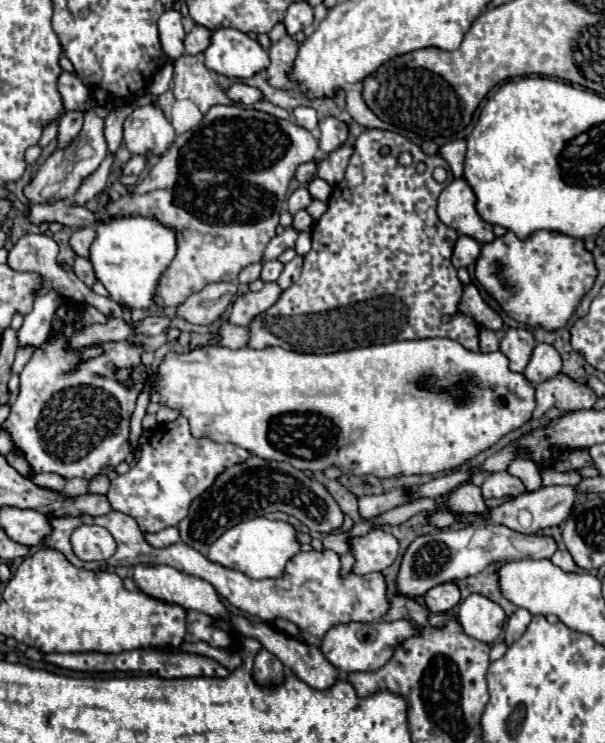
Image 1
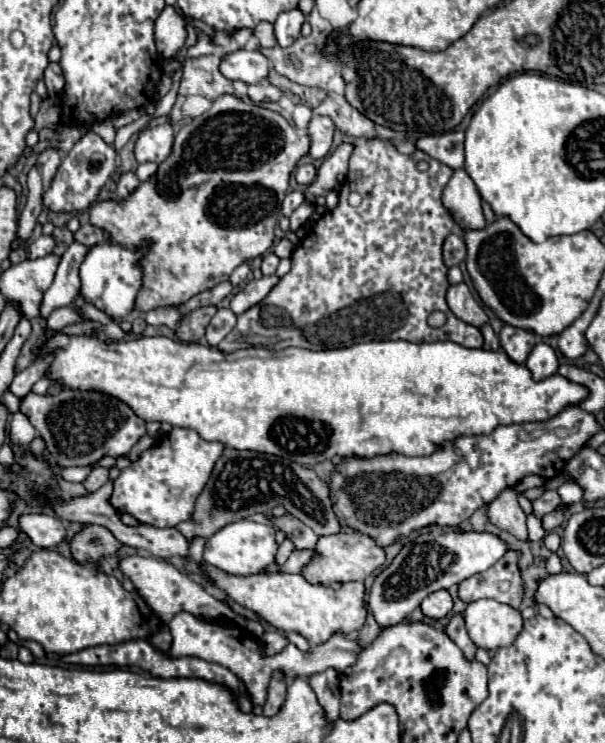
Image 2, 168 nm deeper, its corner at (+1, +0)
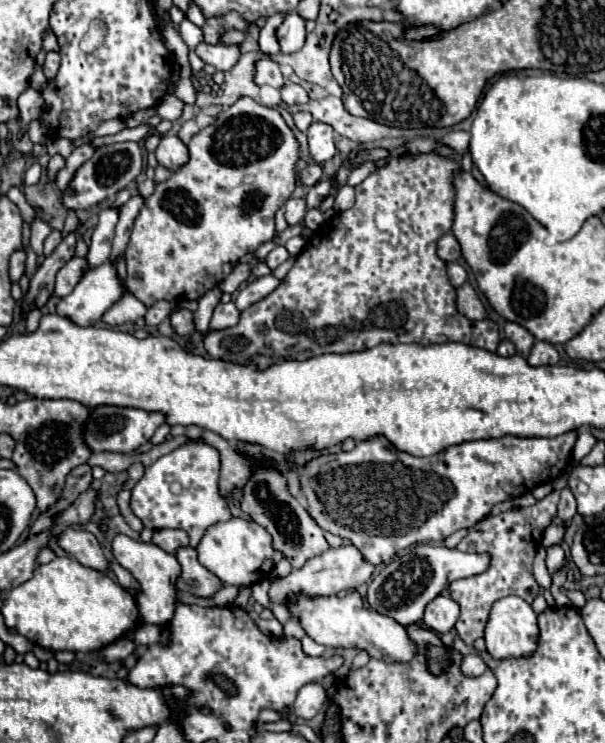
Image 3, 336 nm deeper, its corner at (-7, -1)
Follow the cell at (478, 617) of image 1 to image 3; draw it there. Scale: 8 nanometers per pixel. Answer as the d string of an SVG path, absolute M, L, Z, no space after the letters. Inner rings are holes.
M506 596L492 606L492 614L486 626L486 650L492 658L496 660L506 660L506 658L528 658L534 654L538 646L538 622L536 622L536 612L528 602L516 596Z

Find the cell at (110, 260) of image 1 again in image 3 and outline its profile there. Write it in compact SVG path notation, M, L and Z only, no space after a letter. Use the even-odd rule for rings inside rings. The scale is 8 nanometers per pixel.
M106 262L84 274L78 286L56 304L56 314L78 326L92 326L122 296L114 262Z

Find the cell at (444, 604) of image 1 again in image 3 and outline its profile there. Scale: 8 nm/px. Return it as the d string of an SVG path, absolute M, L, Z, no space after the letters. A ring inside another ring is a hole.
M438 596L434 598L424 612L424 626L434 630L436 634L446 634L454 628L458 620L458 604L450 596Z

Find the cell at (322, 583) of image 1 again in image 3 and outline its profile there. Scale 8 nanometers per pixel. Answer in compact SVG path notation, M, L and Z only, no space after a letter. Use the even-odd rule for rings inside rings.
M350 592L344 598L300 596L292 606L292 614L300 620L302 628L312 640L330 648L366 650L370 658L378 658L384 662L410 662L410 658L414 658L414 654L418 652L418 646L414 646L412 638L406 634L406 628L394 622L394 618L362 606L362 598L358 592Z

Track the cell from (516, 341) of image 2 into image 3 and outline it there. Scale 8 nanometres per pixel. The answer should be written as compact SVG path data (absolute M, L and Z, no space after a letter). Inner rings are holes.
M506 322L504 334L506 334L508 340L512 340L512 342L516 344L516 348L518 348L518 352L520 352L522 356L528 356L530 348L532 348L532 344L534 344L534 336L532 336L524 326L520 326L520 324L516 324L516 322Z

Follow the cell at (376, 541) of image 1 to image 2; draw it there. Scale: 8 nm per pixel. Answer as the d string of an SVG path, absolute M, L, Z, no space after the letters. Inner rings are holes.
M350 531L350 533L336 533L328 537L320 537L316 545L316 557L310 565L304 567L302 575L310 583L322 583L330 585L332 581L364 581L368 575L372 575L374 569L378 569L386 561L384 547L376 545L372 537L366 537L364 533Z

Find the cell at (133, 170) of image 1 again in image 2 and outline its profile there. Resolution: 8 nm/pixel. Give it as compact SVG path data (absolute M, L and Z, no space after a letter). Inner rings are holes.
M128 171L128 173L122 173L122 175L120 175L120 179L118 179L116 193L118 193L118 197L122 199L122 197L126 197L128 193L132 193L132 191L134 191L138 185L140 185L140 181L138 181L136 173L132 173L132 171Z

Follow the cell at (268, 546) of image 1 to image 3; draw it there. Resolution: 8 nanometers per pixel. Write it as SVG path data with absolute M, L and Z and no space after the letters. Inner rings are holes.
M230 518L226 522L216 522L206 530L202 542L196 546L198 562L216 574L224 584L234 586L252 586L254 582L266 580L274 568L272 564L272 538L270 534L252 520Z

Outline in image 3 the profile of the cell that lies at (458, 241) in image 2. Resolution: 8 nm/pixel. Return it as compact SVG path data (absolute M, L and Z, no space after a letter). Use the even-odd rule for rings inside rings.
M444 234L444 236L438 240L436 254L438 254L444 262L456 262L456 260L460 258L460 244L458 244L458 240L456 240L452 234Z

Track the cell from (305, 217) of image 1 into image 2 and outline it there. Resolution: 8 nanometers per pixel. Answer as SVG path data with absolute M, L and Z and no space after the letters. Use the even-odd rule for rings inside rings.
M342 143L338 145L332 155L328 155L324 159L324 163L320 165L318 169L318 175L316 175L316 183L308 185L304 189L304 199L306 203L314 203L314 199L318 195L326 195L328 191L332 191L339 183L344 181L346 177L346 171L348 171L348 159L350 159L350 153L352 153L354 145L350 143Z

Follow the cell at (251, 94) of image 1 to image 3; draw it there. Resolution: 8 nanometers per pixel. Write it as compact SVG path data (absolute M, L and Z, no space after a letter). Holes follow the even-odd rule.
M286 82L286 86L280 90L282 94L282 100L292 106L292 104L306 104L310 98L308 98L308 92L298 86L298 84L292 84L292 82Z

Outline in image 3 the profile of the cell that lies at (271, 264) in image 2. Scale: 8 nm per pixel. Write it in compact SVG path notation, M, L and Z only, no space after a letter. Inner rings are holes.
M276 246L268 256L266 256L266 264L270 266L270 270L274 270L276 266L280 266L282 262L286 262L288 260L288 250L284 248L284 246Z

